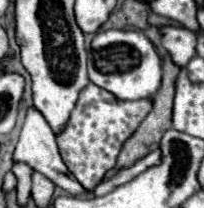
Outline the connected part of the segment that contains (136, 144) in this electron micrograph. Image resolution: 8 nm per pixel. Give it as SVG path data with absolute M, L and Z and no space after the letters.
M169 55L163 59L163 83L153 95L153 109L143 119L139 129L125 141L115 169L129 167L143 155L151 153L159 147L159 141L167 129L171 129L171 109L173 109L173 95L175 95L175 79L179 75L179 67L171 61Z

